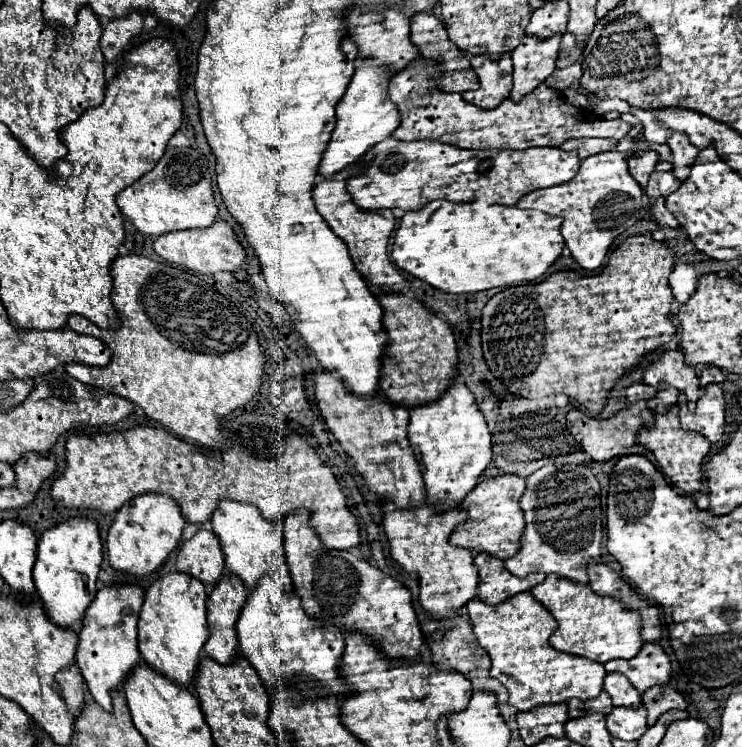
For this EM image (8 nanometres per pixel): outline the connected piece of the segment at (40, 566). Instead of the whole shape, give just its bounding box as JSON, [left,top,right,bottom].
[33,519,103,633]

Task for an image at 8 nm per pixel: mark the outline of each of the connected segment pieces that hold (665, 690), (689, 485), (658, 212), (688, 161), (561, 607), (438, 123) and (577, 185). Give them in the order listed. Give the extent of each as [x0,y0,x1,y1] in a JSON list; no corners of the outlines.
[[641,687,687,725],[637,405,711,495],[651,199,679,227],[667,133,699,179],[531,575,643,663],[389,57,631,149],[517,151,643,271]]

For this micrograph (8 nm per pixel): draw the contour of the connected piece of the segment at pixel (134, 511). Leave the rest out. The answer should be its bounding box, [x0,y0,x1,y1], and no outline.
[107,493,185,579]

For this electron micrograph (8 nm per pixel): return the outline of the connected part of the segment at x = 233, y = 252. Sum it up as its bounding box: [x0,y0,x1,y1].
[153,219,245,275]

